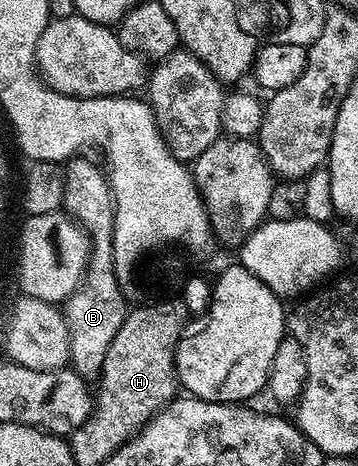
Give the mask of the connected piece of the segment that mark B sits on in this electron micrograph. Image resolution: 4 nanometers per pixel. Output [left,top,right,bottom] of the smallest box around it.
[63,158,129,377]

